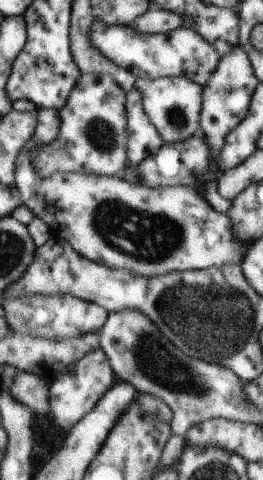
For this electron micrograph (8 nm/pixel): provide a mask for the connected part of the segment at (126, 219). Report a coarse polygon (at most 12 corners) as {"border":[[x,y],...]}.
{"border":[[36,111],[22,203],[82,257],[152,277],[238,264],[232,222],[188,186],[55,173]]}

